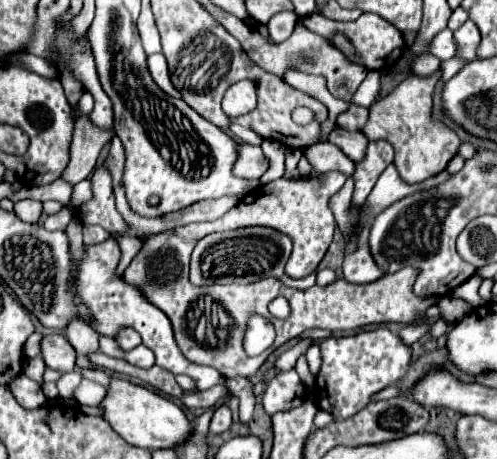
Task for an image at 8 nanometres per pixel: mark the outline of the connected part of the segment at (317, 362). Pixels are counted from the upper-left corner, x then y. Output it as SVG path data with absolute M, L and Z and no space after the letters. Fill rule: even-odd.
M312 344L306 352L306 360L313 376L316 376L322 366L321 352L318 344Z

